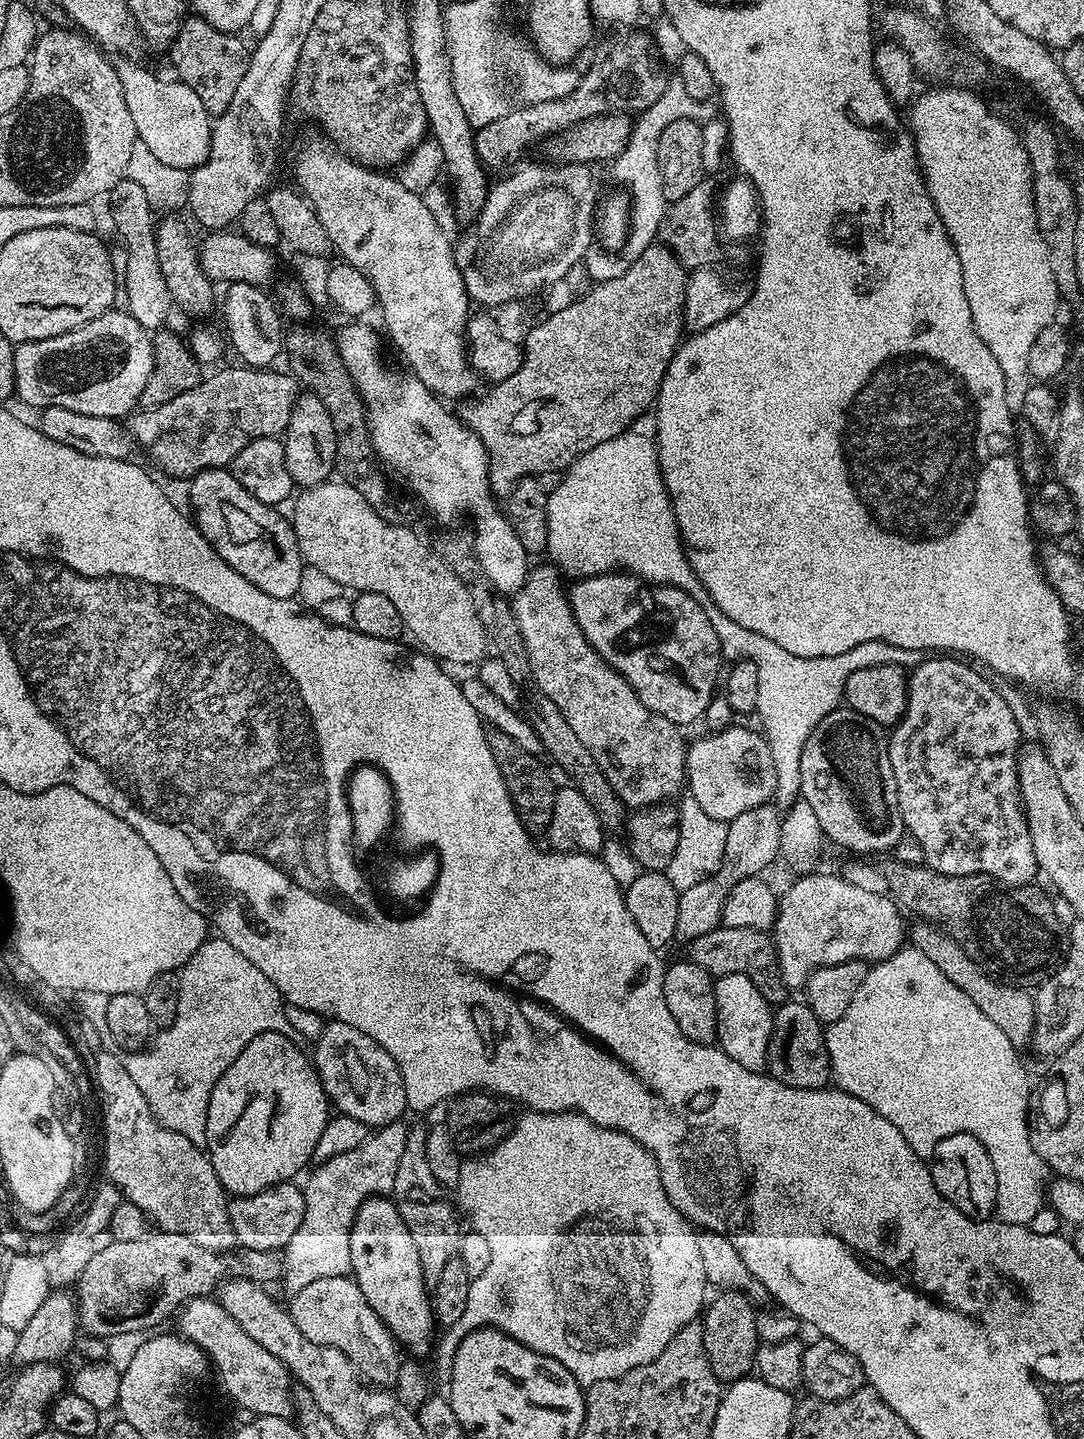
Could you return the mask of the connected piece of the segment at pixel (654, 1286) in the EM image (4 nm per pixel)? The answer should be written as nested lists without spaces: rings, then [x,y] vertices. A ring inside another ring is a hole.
[[[525,1111],[525,1116],[516,1124],[516,1129],[508,1137],[501,1139],[485,1156],[477,1160],[465,1159],[460,1166],[458,1186],[455,1195],[460,1195],[460,1204],[468,1215],[471,1227],[486,1237],[490,1245],[490,1267],[481,1276],[472,1280],[470,1294],[466,1298],[466,1314],[454,1326],[447,1329],[449,1349],[456,1349],[465,1336],[485,1326],[499,1328],[535,1352],[554,1358],[574,1374],[581,1386],[596,1383],[598,1380],[619,1381],[621,1377],[637,1371],[638,1366],[652,1362],[668,1340],[674,1338],[682,1326],[693,1323],[701,1313],[704,1288],[709,1287],[706,1274],[702,1270],[702,1258],[698,1254],[698,1242],[693,1225],[683,1214],[672,1207],[664,1189],[658,1170],[658,1162],[639,1144],[633,1136],[617,1132],[614,1128],[603,1128],[578,1112],[533,1112]]]

